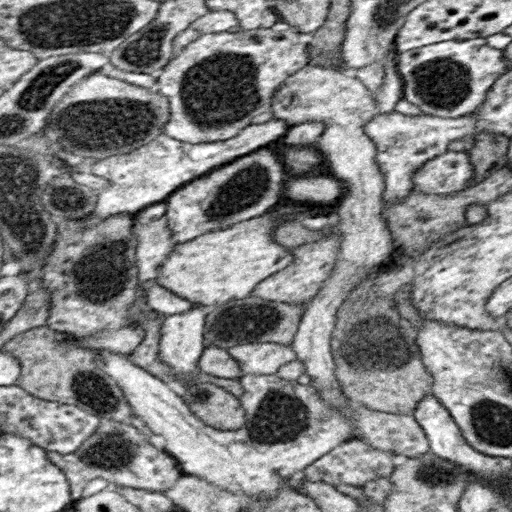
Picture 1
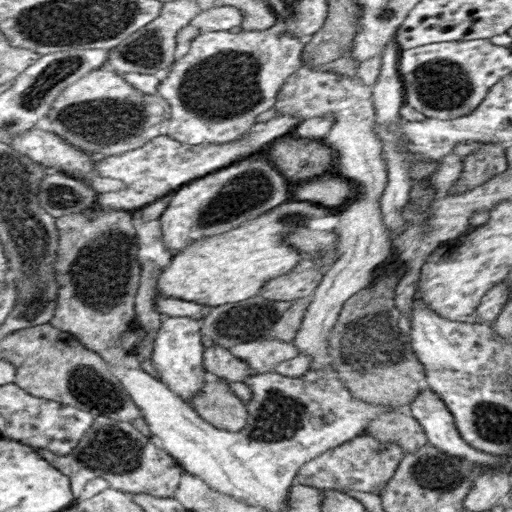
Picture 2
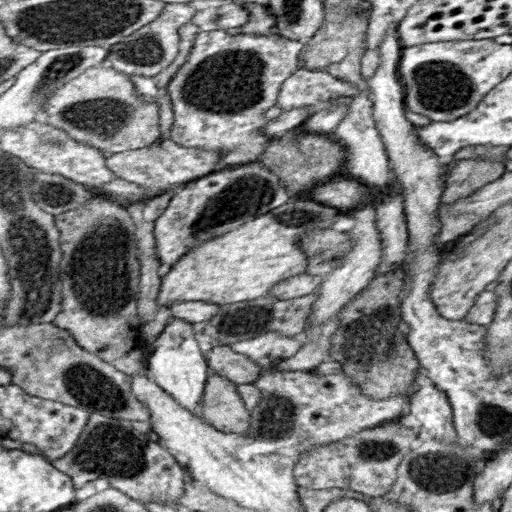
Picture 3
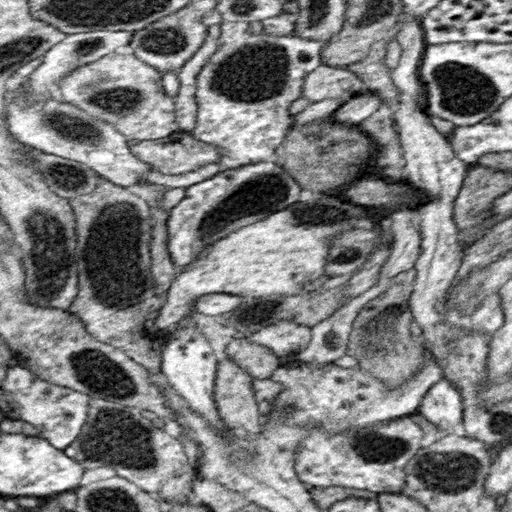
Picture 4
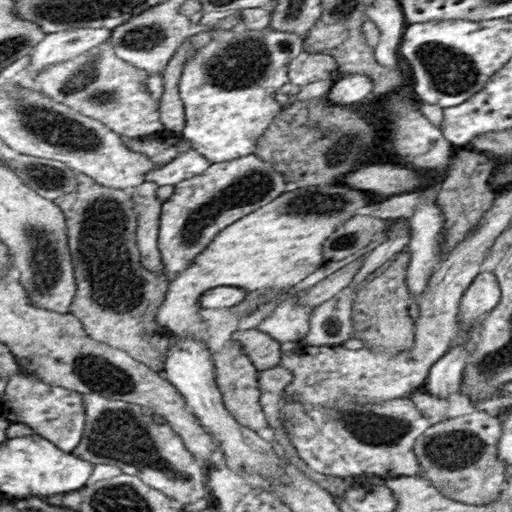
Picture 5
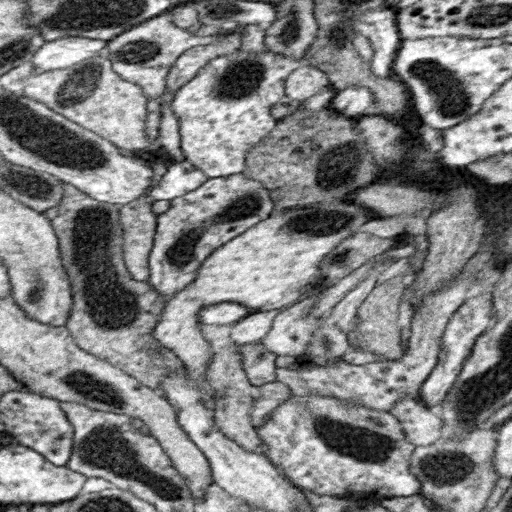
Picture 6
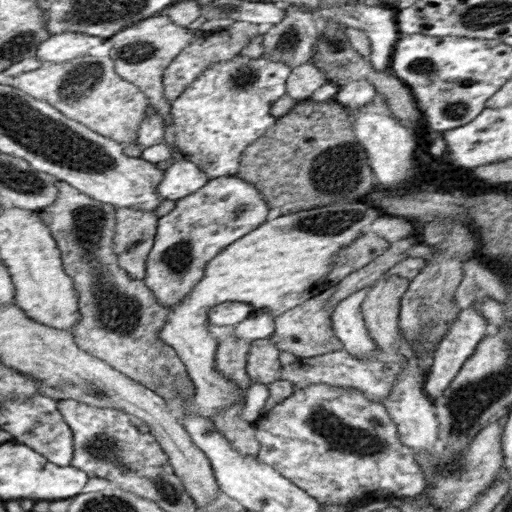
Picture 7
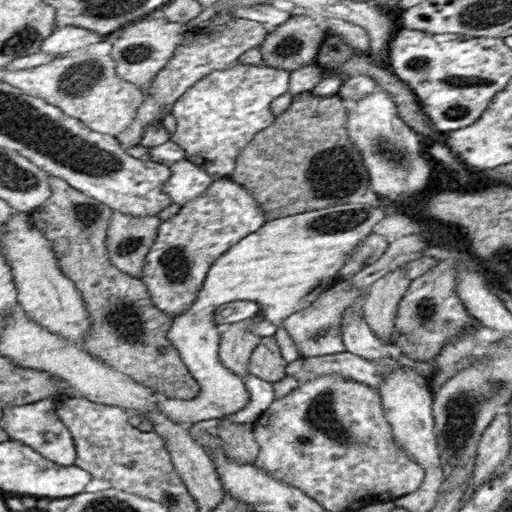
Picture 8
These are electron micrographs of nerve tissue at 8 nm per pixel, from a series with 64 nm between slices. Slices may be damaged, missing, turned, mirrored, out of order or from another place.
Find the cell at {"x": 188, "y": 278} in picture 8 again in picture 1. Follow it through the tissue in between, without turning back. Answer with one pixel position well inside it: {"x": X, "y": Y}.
{"x": 251, "y": 185}

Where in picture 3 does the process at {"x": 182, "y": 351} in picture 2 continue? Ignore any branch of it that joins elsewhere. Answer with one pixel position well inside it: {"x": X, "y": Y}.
{"x": 177, "y": 363}

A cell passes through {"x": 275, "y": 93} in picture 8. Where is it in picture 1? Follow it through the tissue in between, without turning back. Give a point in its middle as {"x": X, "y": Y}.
{"x": 222, "y": 81}

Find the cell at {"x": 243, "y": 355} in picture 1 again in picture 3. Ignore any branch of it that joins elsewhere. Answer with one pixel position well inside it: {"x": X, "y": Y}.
{"x": 268, "y": 350}

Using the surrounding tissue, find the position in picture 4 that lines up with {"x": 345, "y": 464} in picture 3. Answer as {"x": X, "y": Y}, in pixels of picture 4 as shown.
{"x": 351, "y": 461}

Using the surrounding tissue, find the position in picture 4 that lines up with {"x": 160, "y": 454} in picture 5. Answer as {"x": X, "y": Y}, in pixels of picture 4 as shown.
{"x": 155, "y": 457}

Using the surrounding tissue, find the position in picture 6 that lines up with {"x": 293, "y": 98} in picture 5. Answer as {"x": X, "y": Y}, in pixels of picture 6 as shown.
{"x": 288, "y": 114}

